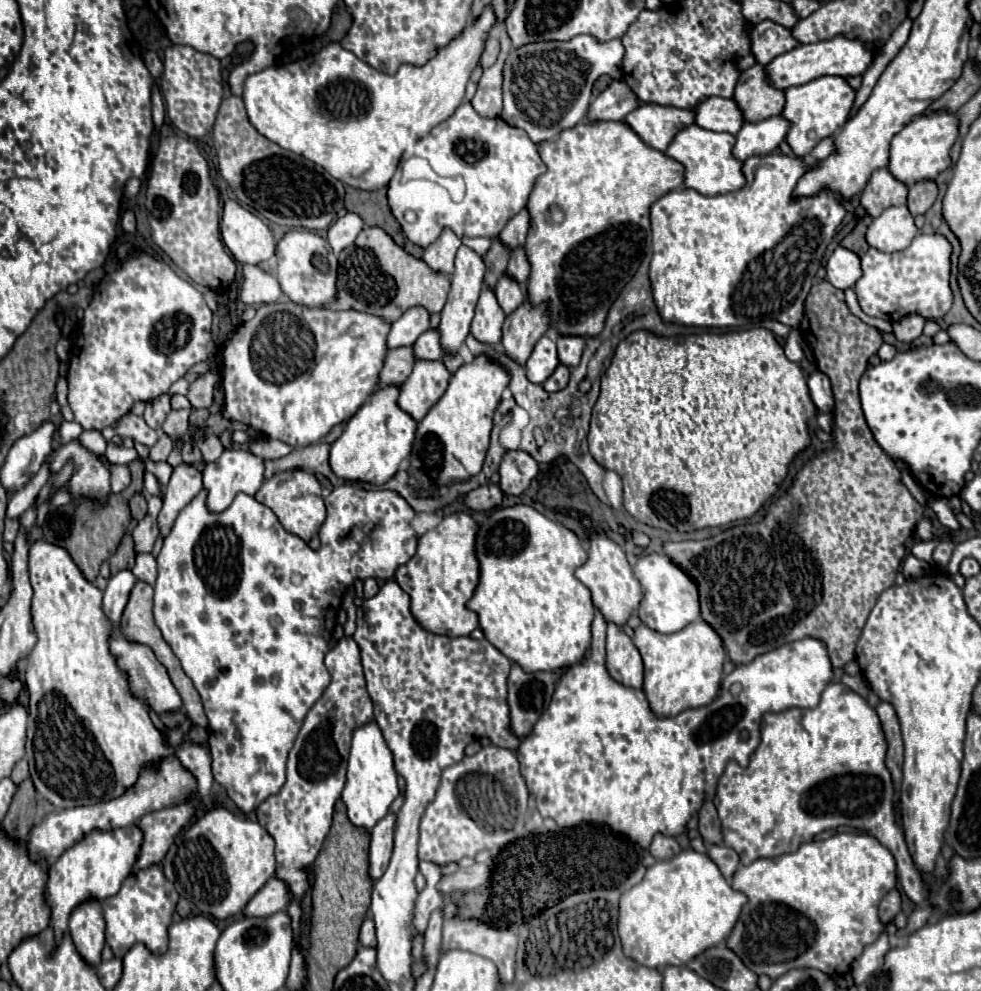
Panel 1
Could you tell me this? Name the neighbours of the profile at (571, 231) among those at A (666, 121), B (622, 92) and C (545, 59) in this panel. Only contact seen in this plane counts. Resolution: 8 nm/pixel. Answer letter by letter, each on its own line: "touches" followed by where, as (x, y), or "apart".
A: touches (641, 138)
B: touches (610, 120)
C: touches (561, 132)

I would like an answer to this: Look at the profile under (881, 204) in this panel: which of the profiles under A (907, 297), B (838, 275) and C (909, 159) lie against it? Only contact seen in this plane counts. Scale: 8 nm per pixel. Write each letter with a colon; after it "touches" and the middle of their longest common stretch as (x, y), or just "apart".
A: apart
B: apart
C: touches (895, 178)

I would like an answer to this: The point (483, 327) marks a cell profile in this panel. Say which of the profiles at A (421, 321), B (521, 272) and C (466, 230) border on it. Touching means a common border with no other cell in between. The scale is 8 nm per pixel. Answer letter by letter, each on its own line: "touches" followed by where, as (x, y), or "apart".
A: apart
B: apart
C: apart

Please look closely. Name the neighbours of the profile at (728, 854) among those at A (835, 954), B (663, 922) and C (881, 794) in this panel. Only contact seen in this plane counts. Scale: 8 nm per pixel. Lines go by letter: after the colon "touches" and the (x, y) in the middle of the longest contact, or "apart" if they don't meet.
A: touches (734, 873)
B: touches (717, 866)
C: touches (734, 850)

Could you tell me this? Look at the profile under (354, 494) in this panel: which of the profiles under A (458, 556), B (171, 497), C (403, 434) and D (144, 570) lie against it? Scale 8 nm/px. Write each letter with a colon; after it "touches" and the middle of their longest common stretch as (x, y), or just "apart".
A: touches (408, 559)
B: touches (181, 512)
C: touches (350, 481)
D: touches (156, 571)

